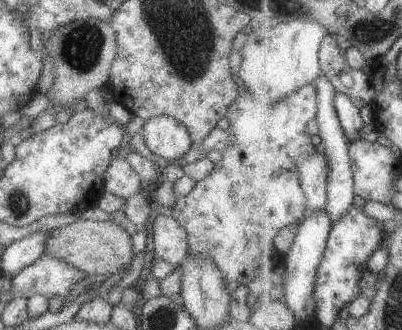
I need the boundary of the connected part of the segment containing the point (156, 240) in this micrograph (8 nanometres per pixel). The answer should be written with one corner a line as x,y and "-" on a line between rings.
159,214
154,221
154,234
149,238
150,249
160,260
173,267
180,266
189,255
186,231
173,215

